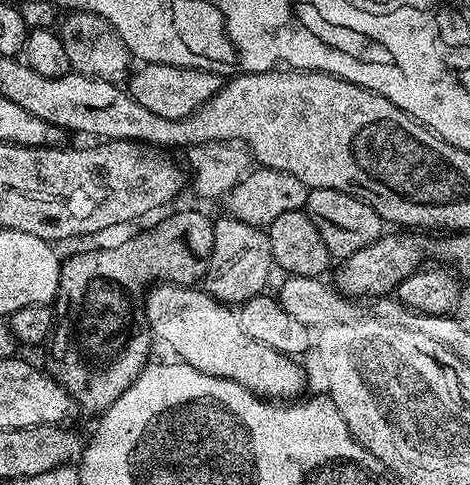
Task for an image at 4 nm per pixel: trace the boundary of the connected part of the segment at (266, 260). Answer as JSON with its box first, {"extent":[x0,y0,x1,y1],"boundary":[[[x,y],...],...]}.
{"extent":[204,216,275,304],"boundary":[[[229,216],[214,223],[214,247],[210,267],[204,279],[204,289],[218,302],[241,304],[263,293],[270,282],[270,270],[275,269],[269,233],[263,227],[244,224]]]}

